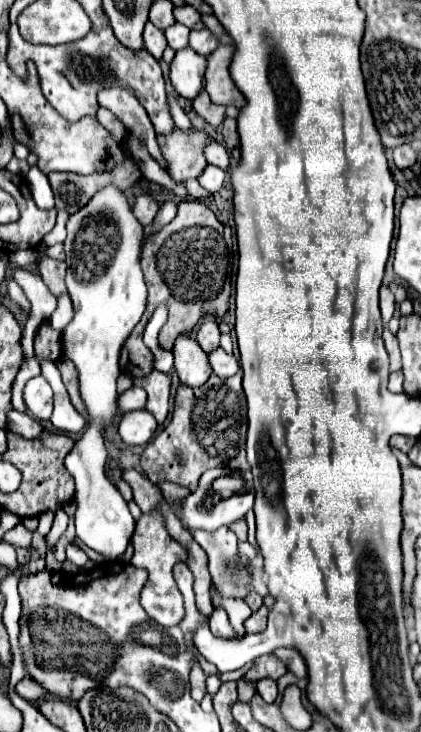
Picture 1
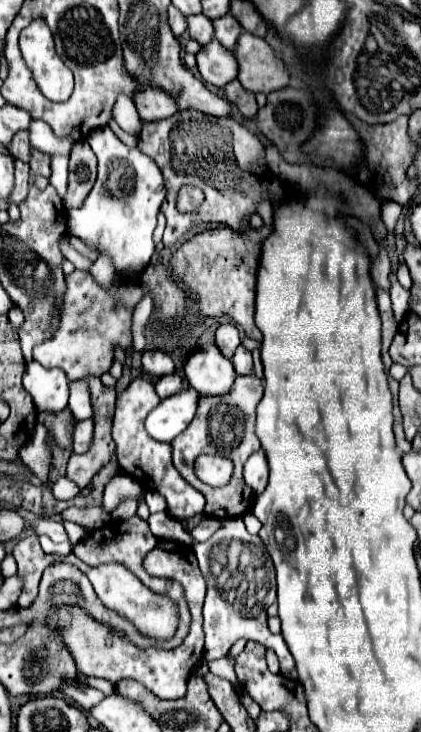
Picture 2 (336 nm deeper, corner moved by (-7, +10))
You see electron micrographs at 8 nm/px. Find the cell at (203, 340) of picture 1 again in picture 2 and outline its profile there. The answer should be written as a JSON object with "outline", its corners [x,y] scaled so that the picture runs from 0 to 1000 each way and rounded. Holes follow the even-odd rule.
{"outline":[[[525,443],[515,448],[515,473],[520,478],[539,486],[539,489],[553,489],[563,473],[572,470],[572,462],[568,462],[568,451],[558,448],[558,443]]]}

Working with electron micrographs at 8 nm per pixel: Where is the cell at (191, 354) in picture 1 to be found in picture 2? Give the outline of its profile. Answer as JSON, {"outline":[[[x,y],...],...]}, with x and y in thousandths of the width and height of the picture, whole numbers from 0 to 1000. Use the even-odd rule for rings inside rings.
{"outline":[[[487,470],[439,495],[439,514],[477,541],[530,541],[544,538],[563,511],[511,470]]]}

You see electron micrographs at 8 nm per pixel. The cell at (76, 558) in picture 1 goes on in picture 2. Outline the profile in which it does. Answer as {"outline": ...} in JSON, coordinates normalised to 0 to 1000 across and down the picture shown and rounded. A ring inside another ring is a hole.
{"outline":[[[83,708],[74,713],[74,721],[78,721],[78,727],[88,732],[116,732],[131,743],[159,738],[159,730],[154,730],[150,716],[135,713],[135,710],[126,710],[126,708]]]}

